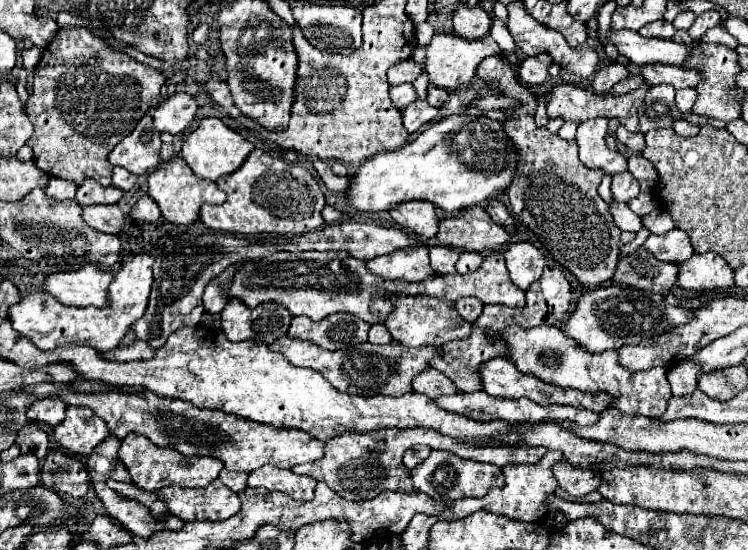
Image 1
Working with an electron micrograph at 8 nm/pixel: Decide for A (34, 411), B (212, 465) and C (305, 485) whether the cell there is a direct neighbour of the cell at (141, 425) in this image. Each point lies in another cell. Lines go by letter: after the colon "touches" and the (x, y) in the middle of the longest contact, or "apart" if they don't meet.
A: touches (62, 400)
B: touches (183, 453)
C: touches (270, 465)

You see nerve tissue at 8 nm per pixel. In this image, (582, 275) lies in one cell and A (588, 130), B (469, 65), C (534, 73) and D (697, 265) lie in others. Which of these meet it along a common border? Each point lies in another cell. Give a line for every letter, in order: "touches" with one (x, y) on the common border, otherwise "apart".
A: touches (582, 161)
B: touches (484, 58)
C: touches (517, 76)
D: apart

